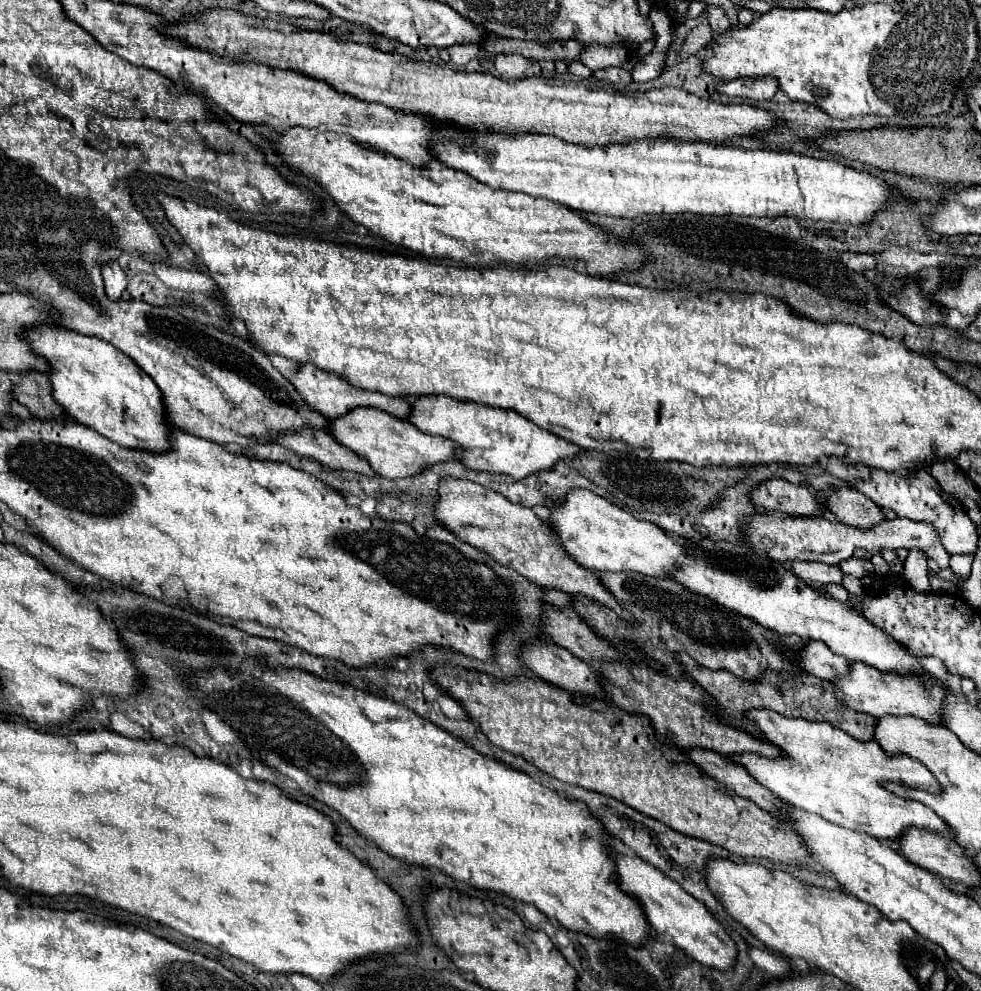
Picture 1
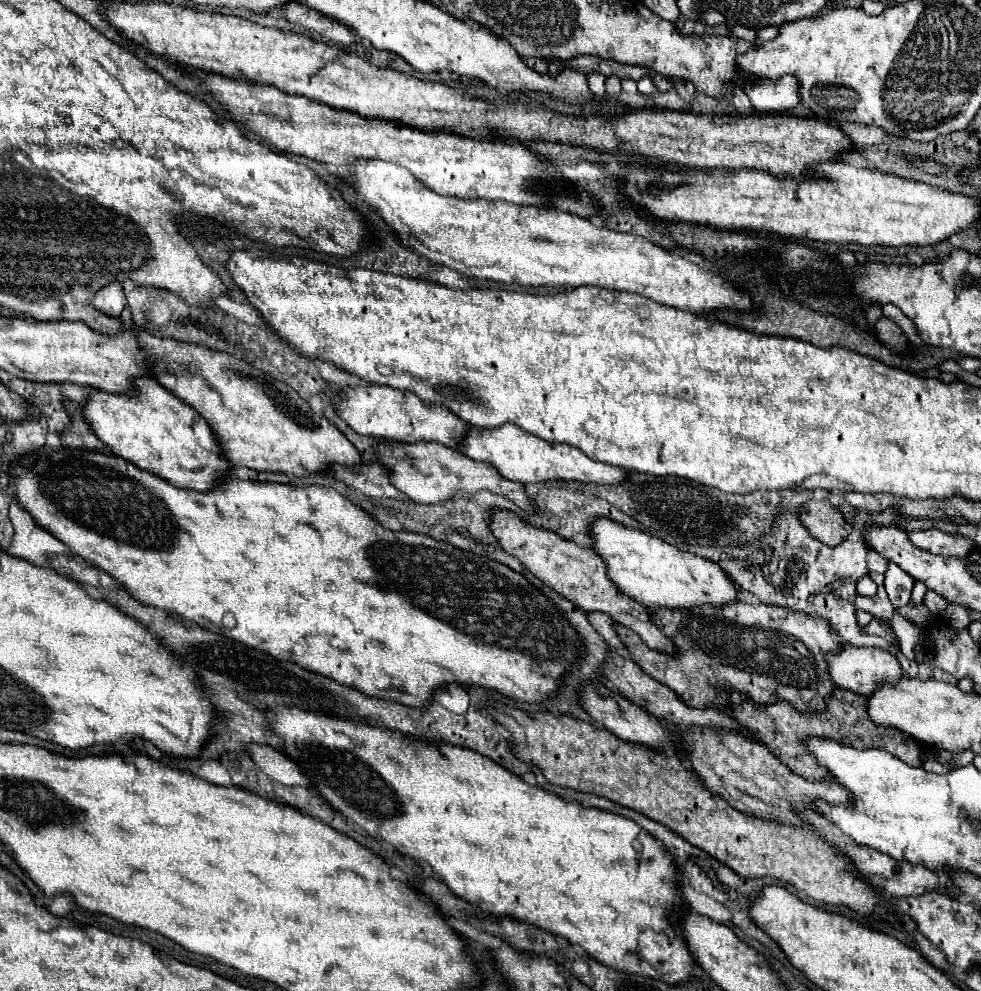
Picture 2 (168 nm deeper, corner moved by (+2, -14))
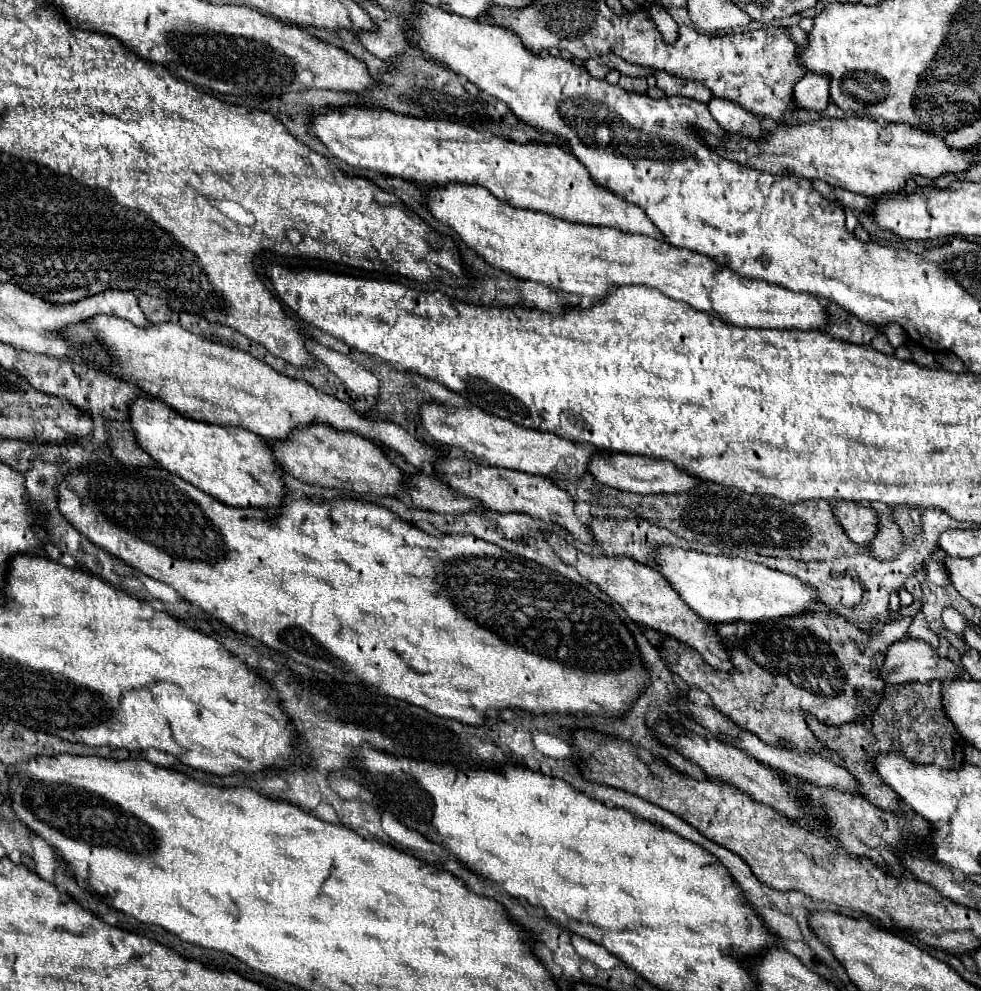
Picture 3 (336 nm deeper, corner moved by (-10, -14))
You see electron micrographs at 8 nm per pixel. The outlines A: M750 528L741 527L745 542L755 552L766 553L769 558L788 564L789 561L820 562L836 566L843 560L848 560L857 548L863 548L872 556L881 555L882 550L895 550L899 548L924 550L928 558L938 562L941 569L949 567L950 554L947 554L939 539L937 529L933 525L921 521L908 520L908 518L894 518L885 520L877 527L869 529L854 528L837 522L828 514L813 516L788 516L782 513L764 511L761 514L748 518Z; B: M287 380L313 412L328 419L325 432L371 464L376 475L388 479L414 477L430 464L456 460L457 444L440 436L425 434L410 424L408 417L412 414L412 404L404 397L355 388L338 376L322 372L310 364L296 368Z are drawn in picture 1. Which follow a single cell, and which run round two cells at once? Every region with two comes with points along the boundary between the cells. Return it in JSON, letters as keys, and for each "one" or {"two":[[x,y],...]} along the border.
{"A":"one","B":{"two":[[328,419],[359,406],[378,407],[398,418],[407,419]]}}

